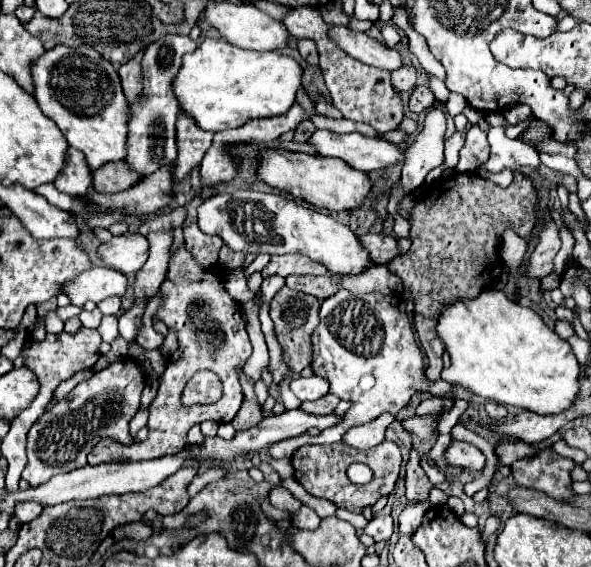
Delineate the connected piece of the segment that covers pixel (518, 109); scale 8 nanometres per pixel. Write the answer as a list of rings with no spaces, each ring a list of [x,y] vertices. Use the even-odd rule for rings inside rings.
[[[517,103],[517,105],[513,105],[513,107],[507,107],[507,109],[503,111],[503,117],[507,119],[509,125],[517,125],[517,123],[525,121],[523,115],[531,115],[531,109],[529,109],[527,105],[521,105],[521,103]]]

